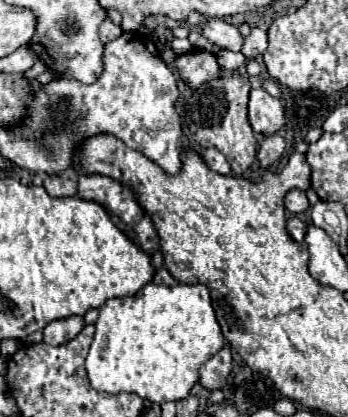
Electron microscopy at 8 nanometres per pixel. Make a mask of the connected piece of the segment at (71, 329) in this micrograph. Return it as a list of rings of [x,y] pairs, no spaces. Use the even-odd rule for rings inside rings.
[[[71,315],[67,319],[51,321],[43,331],[45,333],[43,341],[49,345],[63,345],[63,343],[75,339],[83,327],[85,327],[85,321],[79,315]]]

